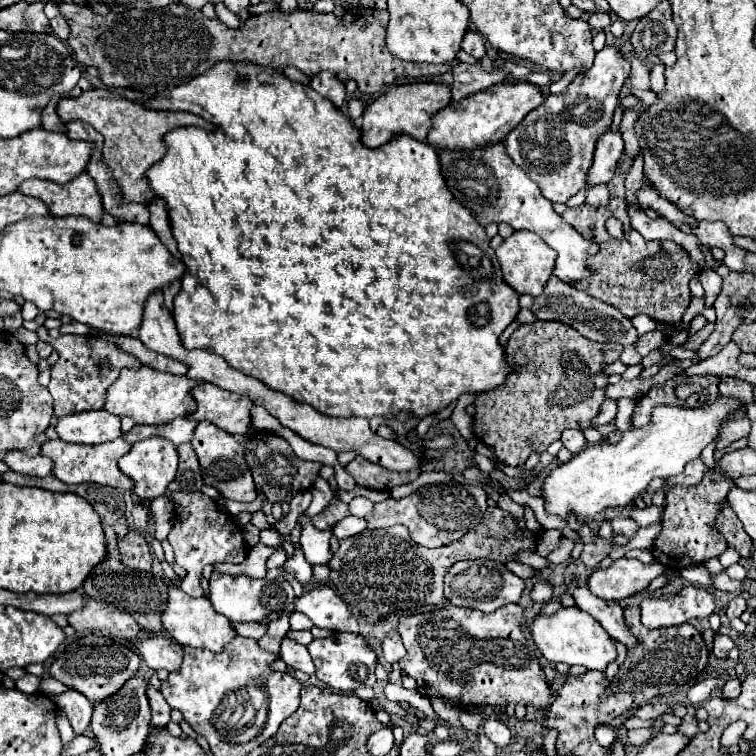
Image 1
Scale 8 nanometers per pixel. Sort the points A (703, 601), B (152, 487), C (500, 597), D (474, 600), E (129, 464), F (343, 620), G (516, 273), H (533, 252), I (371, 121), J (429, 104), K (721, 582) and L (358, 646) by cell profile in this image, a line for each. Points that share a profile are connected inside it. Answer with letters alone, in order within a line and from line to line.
A
B E
C D
F
G H
I J
K
L

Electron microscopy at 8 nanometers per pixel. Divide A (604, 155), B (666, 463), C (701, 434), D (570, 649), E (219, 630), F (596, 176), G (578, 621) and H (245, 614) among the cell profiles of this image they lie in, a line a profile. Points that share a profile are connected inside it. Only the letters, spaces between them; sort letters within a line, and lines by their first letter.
A F
B C
D G
E
H

